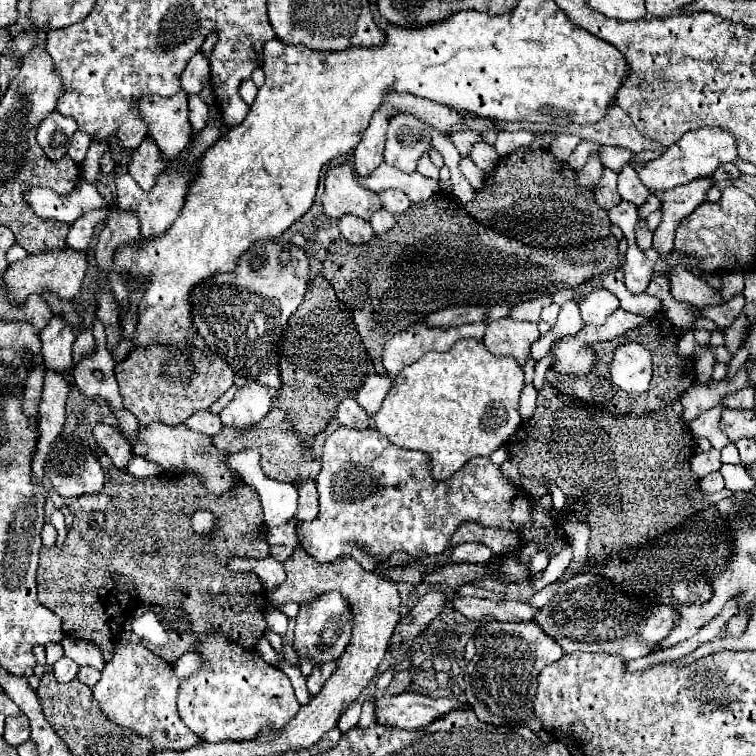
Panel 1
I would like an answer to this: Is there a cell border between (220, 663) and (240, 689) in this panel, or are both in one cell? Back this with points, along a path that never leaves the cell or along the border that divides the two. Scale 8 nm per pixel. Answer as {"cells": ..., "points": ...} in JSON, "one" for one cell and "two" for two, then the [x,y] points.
{"cells":"one","points":[[231,673]]}

